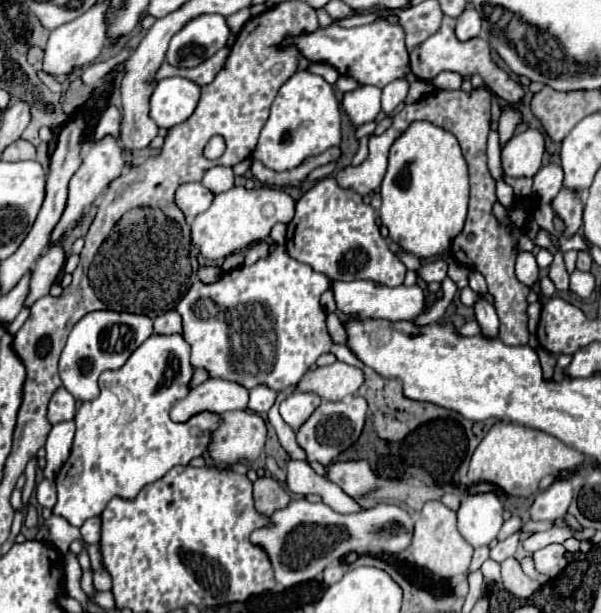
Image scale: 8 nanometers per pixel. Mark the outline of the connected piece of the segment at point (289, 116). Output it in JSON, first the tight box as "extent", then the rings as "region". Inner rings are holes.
{"extent":[252,70,340,172],"region":[[[308,70],[296,72],[278,90],[270,118],[262,128],[252,156],[278,172],[296,168],[304,158],[318,156],[324,150],[340,144],[340,122],[340,102],[334,96],[334,88],[322,76]]]}

